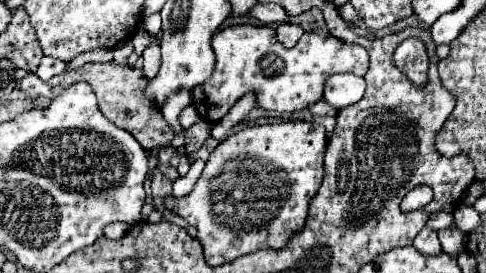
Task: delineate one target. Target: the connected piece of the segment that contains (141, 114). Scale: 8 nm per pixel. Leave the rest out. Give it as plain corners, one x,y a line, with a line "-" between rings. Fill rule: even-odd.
105,62
105,64
85,64
77,70
65,70
63,74
57,74
53,76
51,80
43,82
39,76
35,74
27,74
19,86
21,90
31,96
31,98
39,98
39,96
45,96
45,98
57,98
59,92
63,92
69,84
75,84
75,82
87,82
93,86
95,94
97,94
97,102
99,102
99,110
113,122
117,124
119,128
131,132
135,136
135,140
139,140
139,144
145,148
145,150
159,150
163,148
165,144
169,144
175,136
171,124
163,118
163,114
157,110
157,106
153,106
153,102
145,96
145,88
147,88
147,78
143,74
141,68
135,68
135,66
127,66
127,64
115,64
115,62

